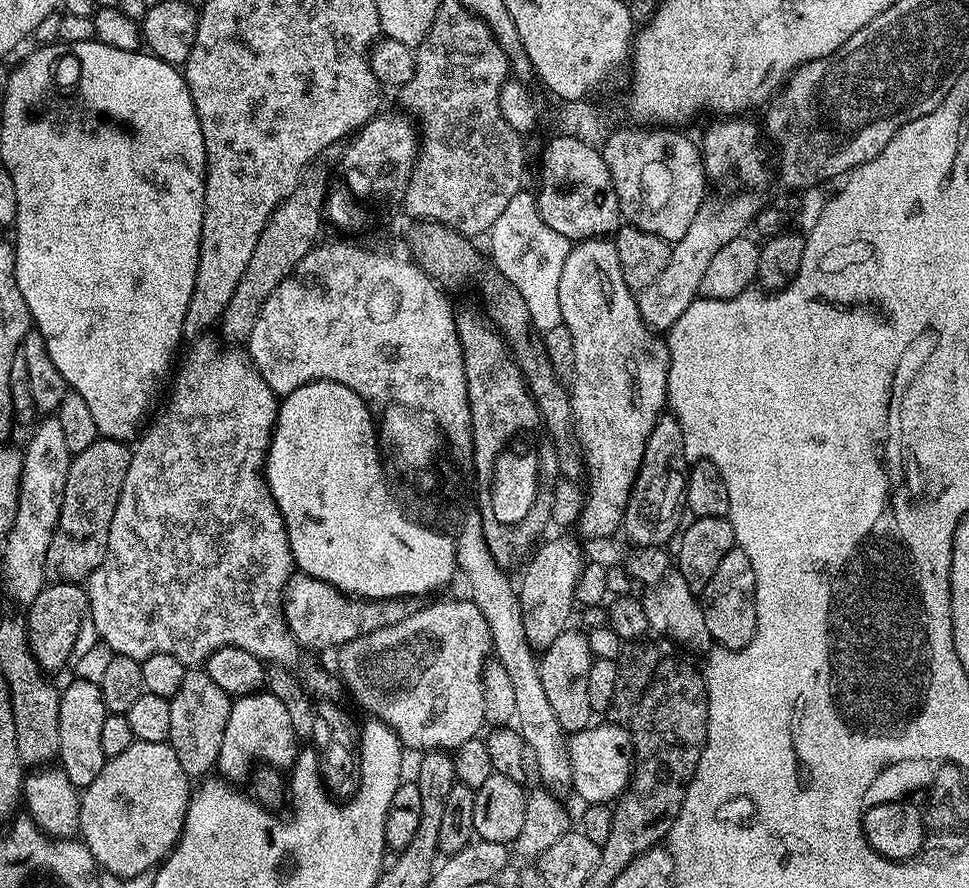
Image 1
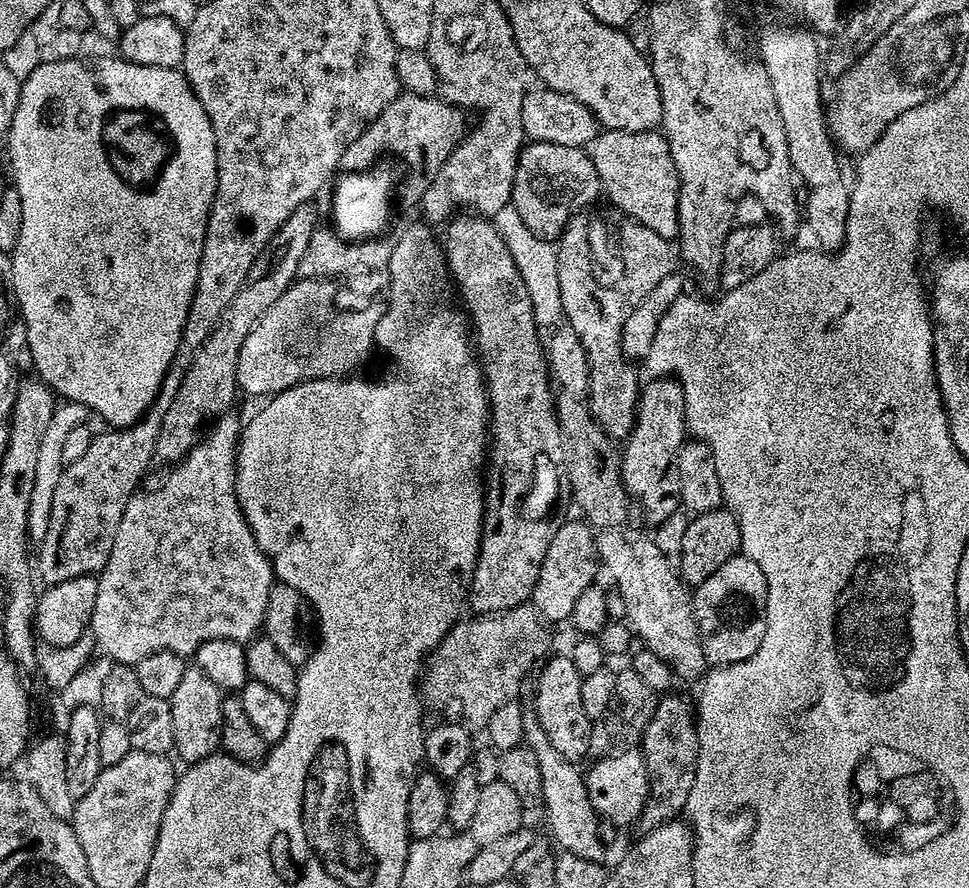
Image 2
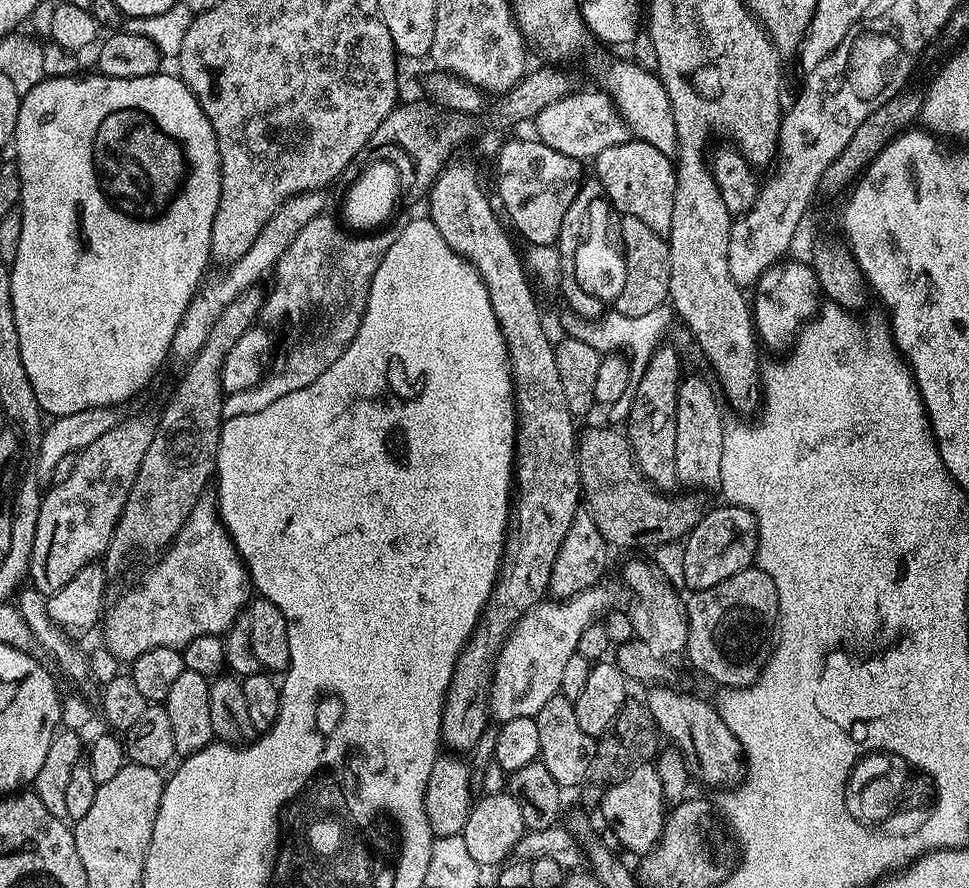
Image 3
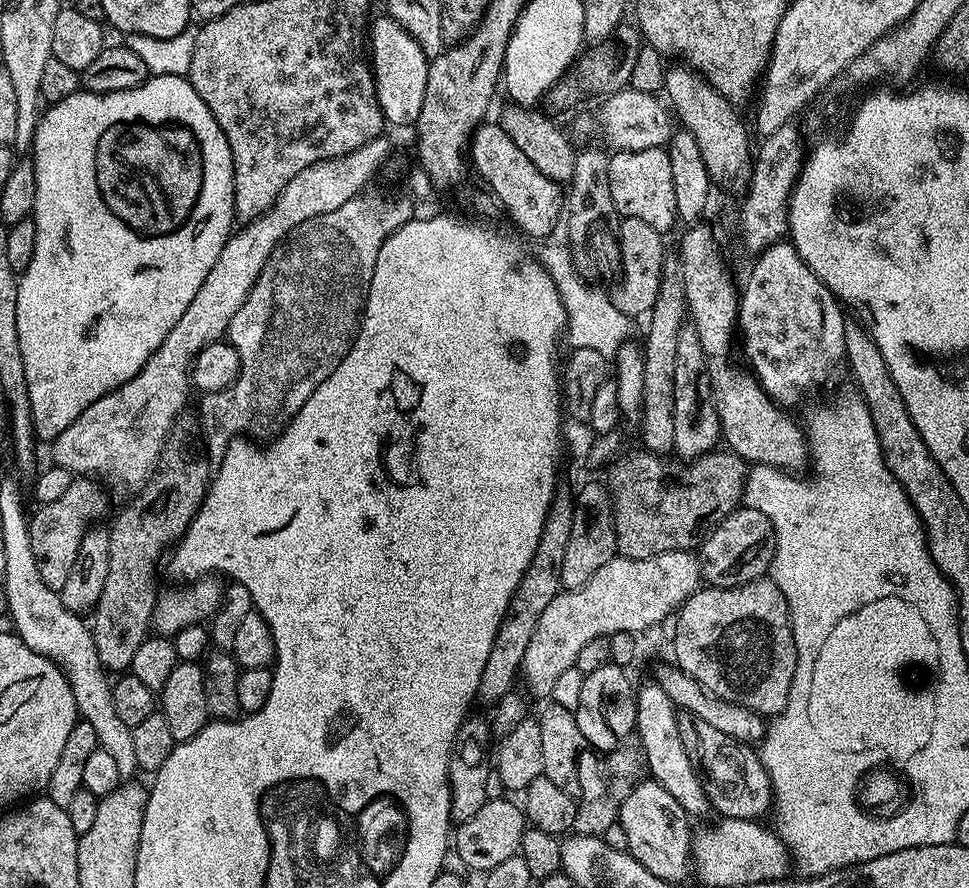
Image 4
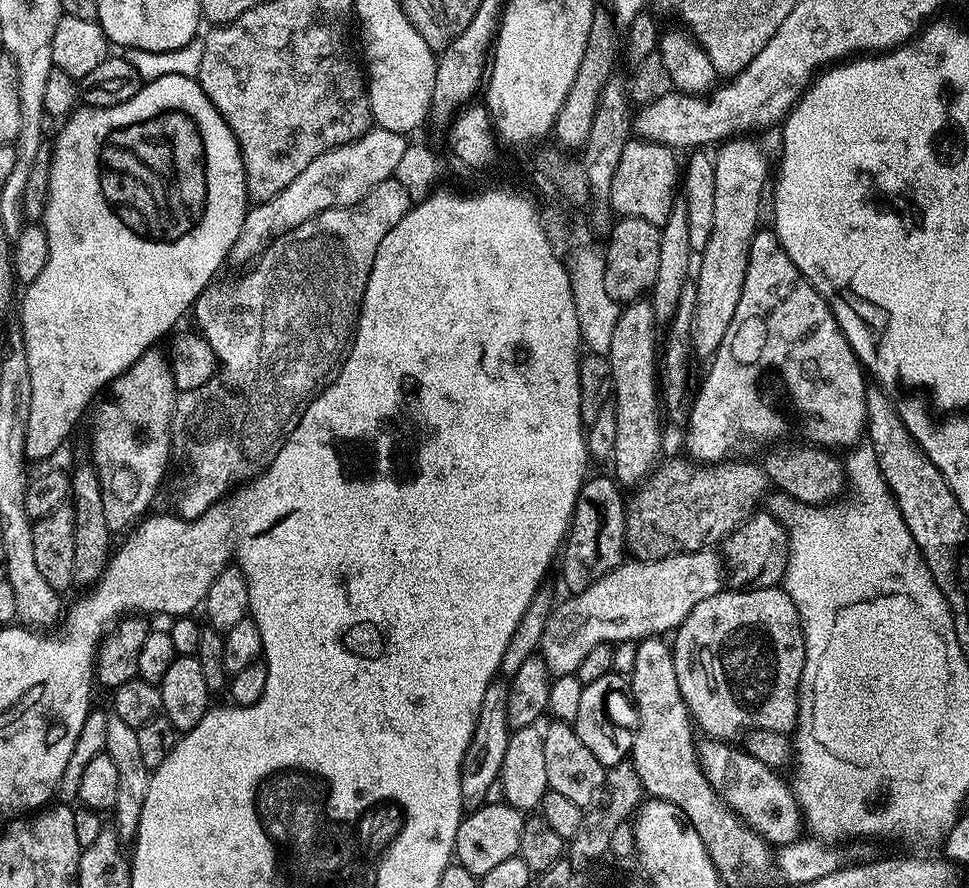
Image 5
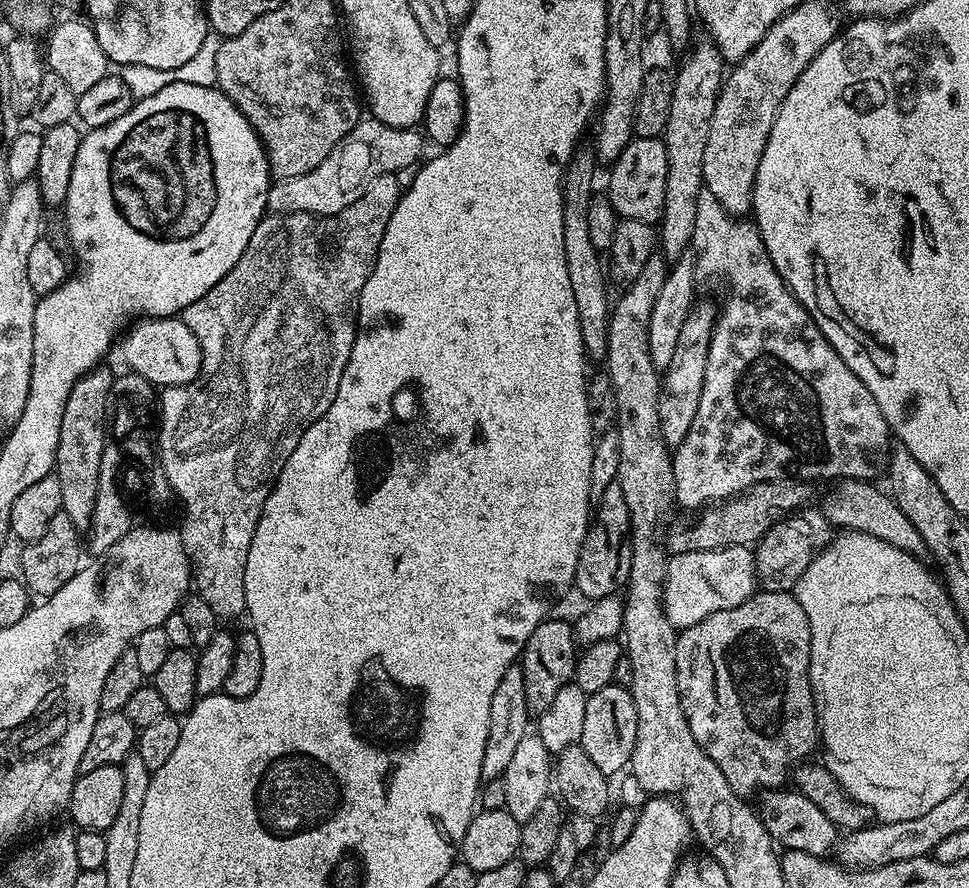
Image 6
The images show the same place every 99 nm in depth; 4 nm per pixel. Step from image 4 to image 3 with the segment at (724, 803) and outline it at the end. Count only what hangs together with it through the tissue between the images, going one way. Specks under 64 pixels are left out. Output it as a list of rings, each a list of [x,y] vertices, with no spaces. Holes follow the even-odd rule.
[[[672,686],[653,687],[647,693],[646,703],[648,709],[654,714],[660,714],[664,704],[672,712],[680,715],[682,723],[688,727],[688,736],[692,739],[692,752],[696,755],[696,764],[700,767],[700,776],[708,784],[728,784],[724,786],[736,786],[741,783],[746,771],[744,752],[740,748],[738,738],[730,734],[730,728],[722,722],[717,707],[699,700],[696,696],[690,696],[686,692],[675,692]]]

